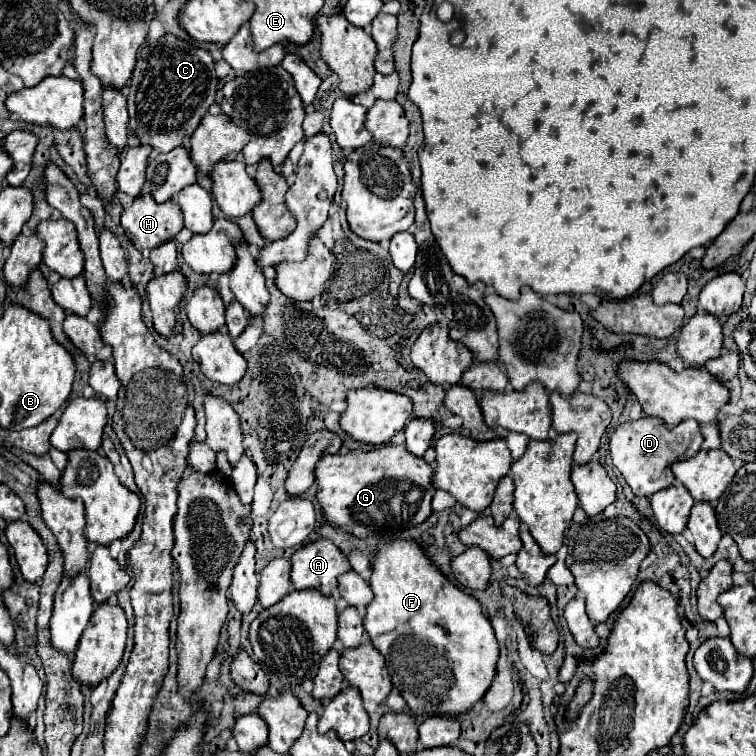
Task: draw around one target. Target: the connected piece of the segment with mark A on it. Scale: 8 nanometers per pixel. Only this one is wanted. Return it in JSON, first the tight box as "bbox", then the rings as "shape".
{"bbox":[291,540,351,596],"shape":[[[331,540],[307,544],[291,558],[291,582],[295,590],[315,588],[321,594],[331,596],[337,590],[339,576],[349,570],[351,564],[347,556]]]}

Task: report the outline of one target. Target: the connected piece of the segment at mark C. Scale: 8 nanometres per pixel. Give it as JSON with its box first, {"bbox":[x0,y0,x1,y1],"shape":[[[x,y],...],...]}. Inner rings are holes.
{"bbox":[127,34,219,152],"shape":[[[173,34],[161,36],[151,46],[151,52],[141,52],[137,58],[131,86],[129,86],[129,96],[127,96],[129,132],[137,134],[141,144],[149,144],[159,152],[169,152],[171,148],[179,146],[187,136],[191,136],[195,132],[195,128],[201,124],[209,106],[215,104],[217,84],[219,84],[219,80],[217,80],[217,74],[213,68],[213,58],[211,58],[209,50],[197,48],[195,44],[189,44]]]}

